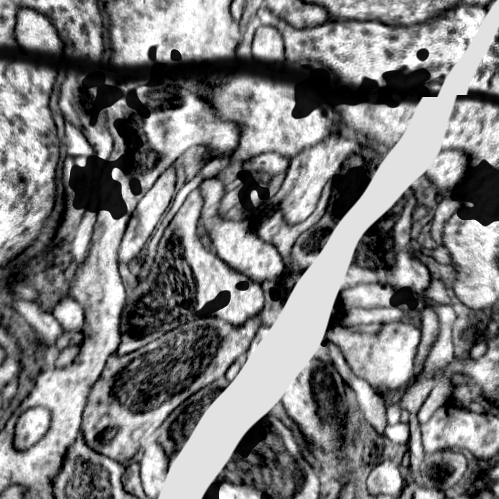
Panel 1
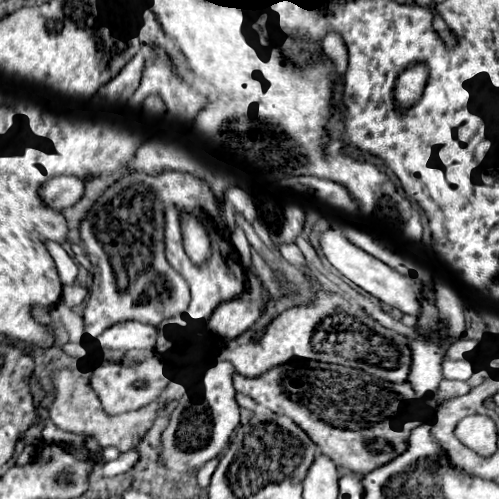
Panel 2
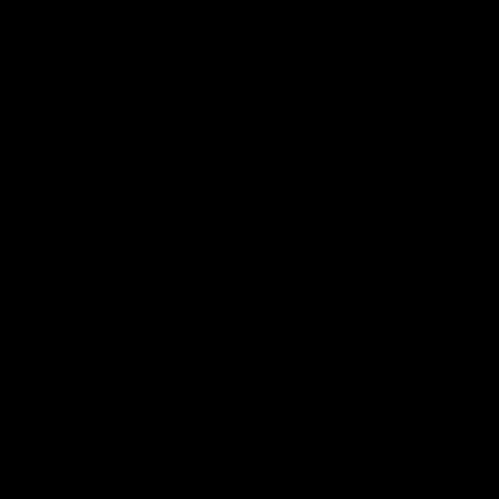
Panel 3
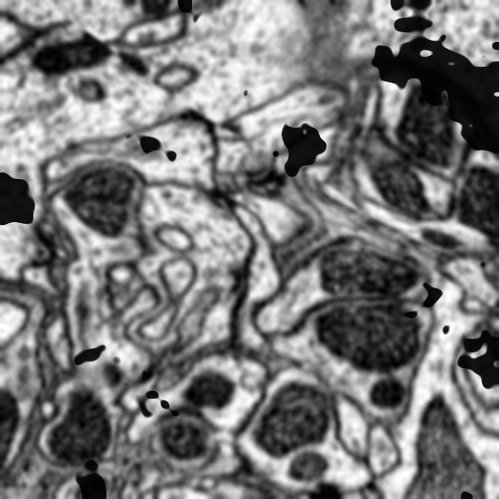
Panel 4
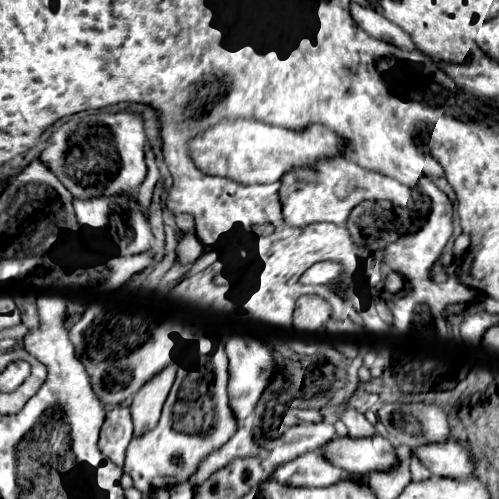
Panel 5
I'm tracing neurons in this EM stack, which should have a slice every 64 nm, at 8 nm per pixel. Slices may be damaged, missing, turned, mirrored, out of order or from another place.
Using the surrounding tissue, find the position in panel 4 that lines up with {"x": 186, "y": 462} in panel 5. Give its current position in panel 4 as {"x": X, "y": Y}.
{"x": 300, "y": 468}

